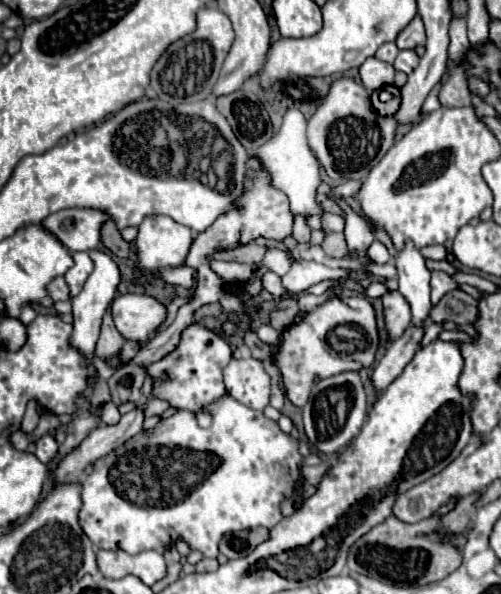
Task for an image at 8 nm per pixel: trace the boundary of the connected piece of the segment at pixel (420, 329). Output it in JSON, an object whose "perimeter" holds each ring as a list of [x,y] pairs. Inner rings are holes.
{"perimeter":[[[430,318],[422,326],[408,326],[404,330],[402,338],[398,338],[398,342],[390,344],[388,352],[378,362],[378,366],[374,368],[374,374],[372,374],[372,384],[376,390],[384,390],[404,370],[404,366],[414,358],[416,350],[420,348],[420,340],[424,336],[428,322],[430,322]]]}

